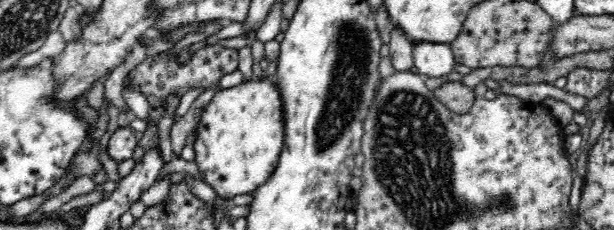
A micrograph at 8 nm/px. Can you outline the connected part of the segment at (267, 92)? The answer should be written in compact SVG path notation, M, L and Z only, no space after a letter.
M254 78L215 93L203 108L194 132L194 162L199 170L200 181L210 185L221 200L234 198L239 194L252 194L272 176L278 156L284 144L284 123L282 123L282 97L276 85Z

